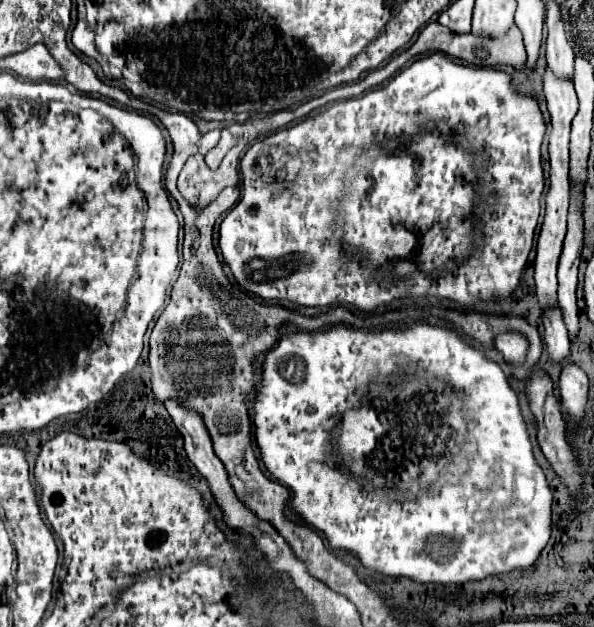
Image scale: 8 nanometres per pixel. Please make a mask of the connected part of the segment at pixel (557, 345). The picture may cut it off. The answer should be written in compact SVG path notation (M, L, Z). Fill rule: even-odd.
M555 308L543 316L543 344L551 362L563 362L569 356L571 342L567 340L567 328L561 318L561 310Z

